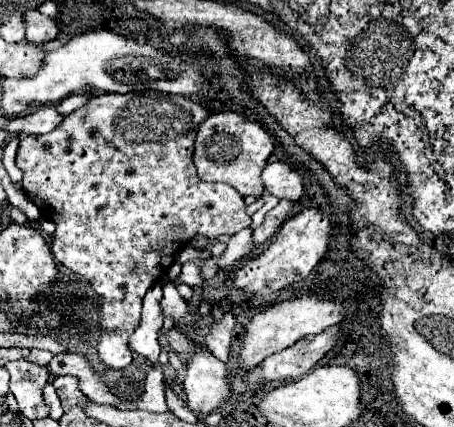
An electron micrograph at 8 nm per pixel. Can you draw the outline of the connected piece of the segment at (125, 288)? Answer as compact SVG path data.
M144 90L144 92L128 92L128 94L100 94L93 96L86 102L84 108L76 110L66 115L58 128L52 130L44 136L26 136L20 140L20 150L28 150L28 154L16 154L16 166L24 172L24 192L28 194L28 200L34 202L42 214L48 216L56 224L56 230L52 234L52 254L56 262L72 270L74 274L82 276L92 284L96 294L100 296L100 316L98 316L98 356L100 360L114 370L124 370L132 362L132 352L128 348L128 338L136 330L140 312L142 312L142 298L144 294L160 280L166 276L170 264L176 262L178 252L194 238L194 236L206 236L206 238L216 238L220 234L236 234L238 230L250 226L250 216L246 214L246 202L238 192L232 192L230 186L226 184L214 184L214 182L204 182L196 174L196 166L192 162L192 152L194 152L194 138L198 132L198 122L200 122L200 112L188 110L184 106L160 106L160 92L154 90Z

